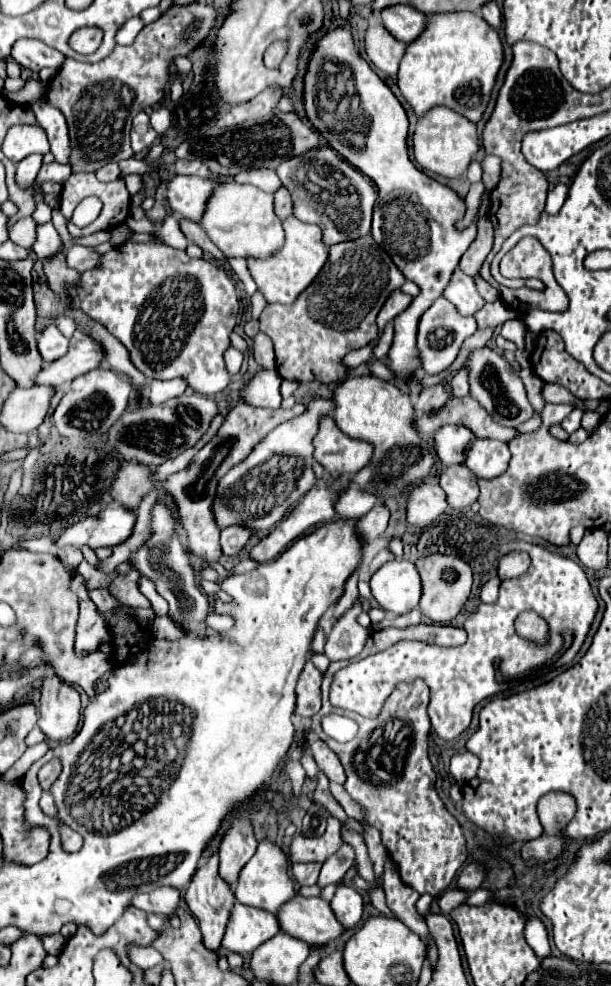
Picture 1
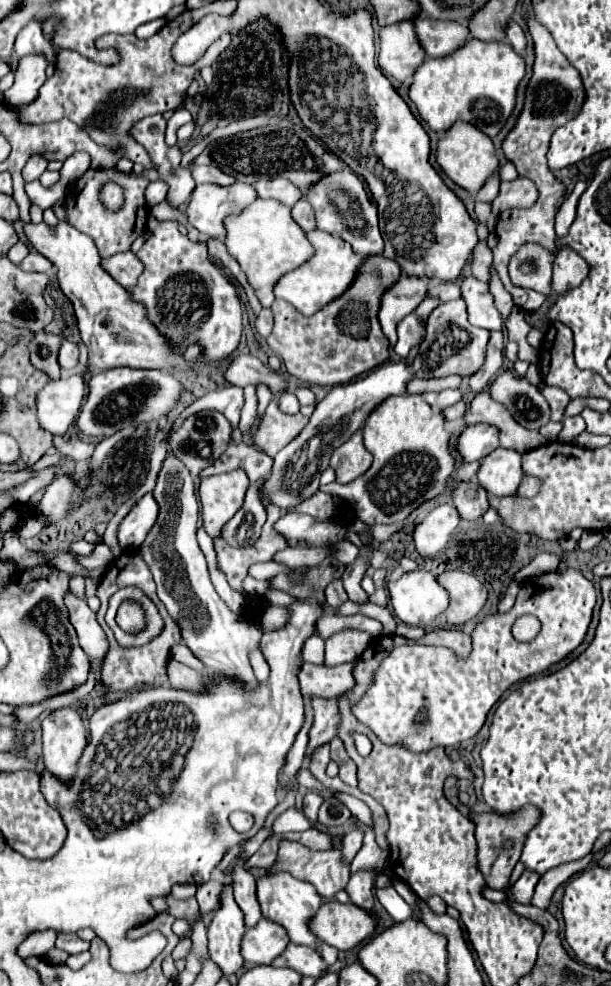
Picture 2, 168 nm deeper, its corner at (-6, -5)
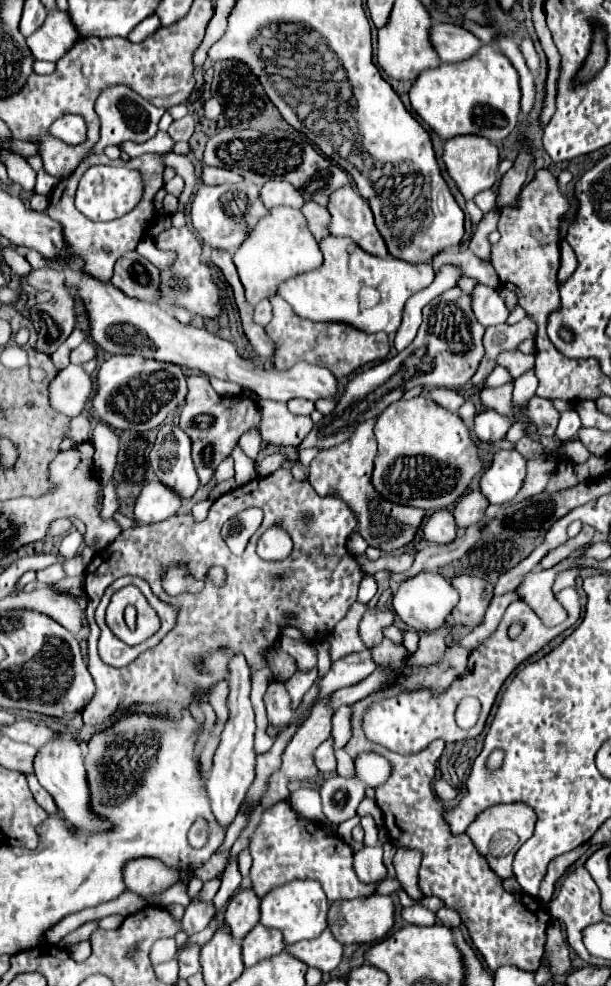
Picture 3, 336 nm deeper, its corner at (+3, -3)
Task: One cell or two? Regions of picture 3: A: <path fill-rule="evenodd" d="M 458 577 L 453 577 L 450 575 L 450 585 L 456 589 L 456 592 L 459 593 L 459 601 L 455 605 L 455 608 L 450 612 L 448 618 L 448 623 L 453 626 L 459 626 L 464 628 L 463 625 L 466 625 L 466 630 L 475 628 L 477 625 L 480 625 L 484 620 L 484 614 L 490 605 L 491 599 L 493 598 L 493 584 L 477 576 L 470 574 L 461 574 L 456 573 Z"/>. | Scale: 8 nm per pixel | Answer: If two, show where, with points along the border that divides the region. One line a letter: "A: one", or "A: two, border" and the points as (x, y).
A: one

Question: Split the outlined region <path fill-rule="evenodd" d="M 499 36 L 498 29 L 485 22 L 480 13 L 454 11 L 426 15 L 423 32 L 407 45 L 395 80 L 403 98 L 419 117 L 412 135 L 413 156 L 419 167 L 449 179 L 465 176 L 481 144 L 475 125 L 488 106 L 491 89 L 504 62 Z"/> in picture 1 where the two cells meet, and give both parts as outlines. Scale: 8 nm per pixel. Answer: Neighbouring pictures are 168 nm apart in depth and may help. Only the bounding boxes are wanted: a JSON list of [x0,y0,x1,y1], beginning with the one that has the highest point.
[[395,11,504,123],[412,106,481,179]]

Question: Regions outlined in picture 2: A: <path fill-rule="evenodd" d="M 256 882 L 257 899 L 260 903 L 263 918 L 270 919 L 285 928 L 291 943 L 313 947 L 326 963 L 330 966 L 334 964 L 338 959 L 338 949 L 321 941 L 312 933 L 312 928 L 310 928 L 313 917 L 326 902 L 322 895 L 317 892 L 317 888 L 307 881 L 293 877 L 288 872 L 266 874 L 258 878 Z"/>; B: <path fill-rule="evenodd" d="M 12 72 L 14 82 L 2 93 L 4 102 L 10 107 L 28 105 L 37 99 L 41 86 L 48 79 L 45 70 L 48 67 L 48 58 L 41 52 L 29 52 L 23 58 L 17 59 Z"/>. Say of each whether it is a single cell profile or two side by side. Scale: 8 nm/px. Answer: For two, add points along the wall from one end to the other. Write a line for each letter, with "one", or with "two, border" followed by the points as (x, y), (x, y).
A: one
B: one

